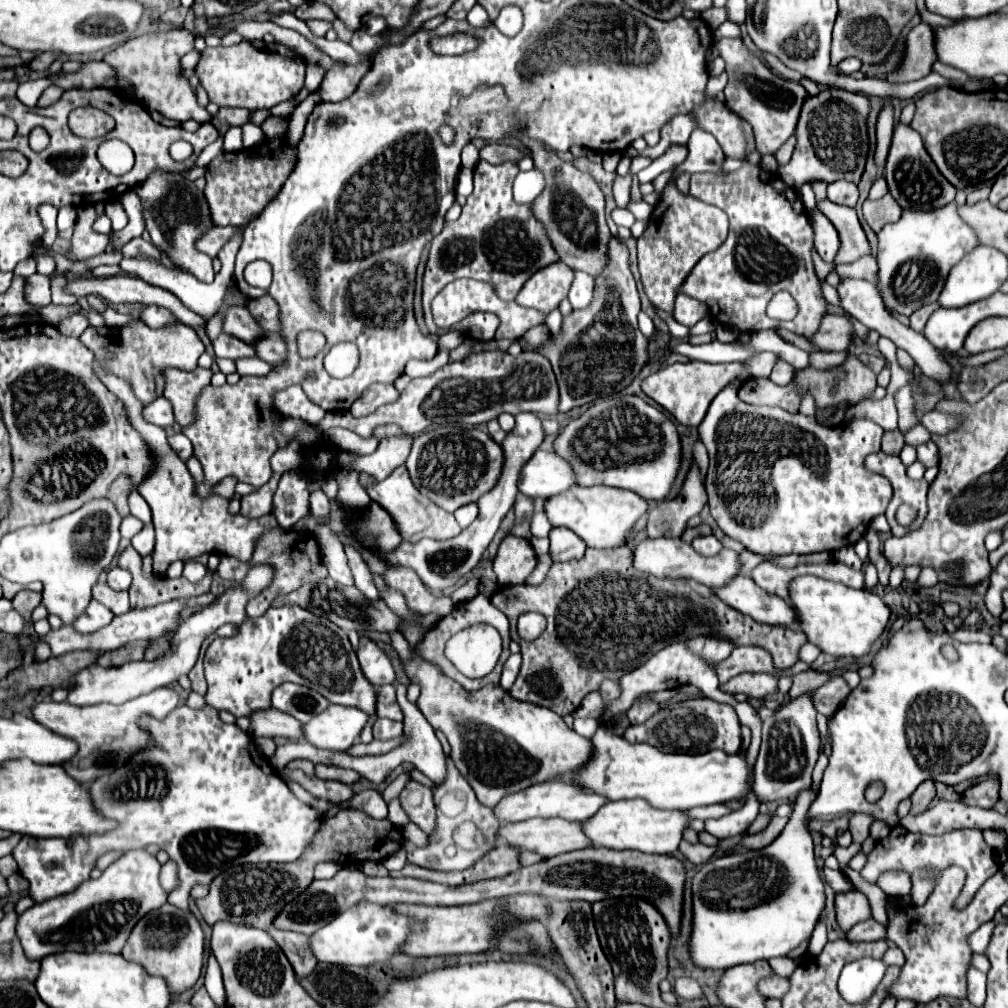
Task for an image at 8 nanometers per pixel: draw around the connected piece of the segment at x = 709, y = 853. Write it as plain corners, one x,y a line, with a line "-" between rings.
682,840
680,844
680,852
692,862
692,864
704,864
708,862
712,856
716,856
716,848
708,848
702,844
688,844
686,840

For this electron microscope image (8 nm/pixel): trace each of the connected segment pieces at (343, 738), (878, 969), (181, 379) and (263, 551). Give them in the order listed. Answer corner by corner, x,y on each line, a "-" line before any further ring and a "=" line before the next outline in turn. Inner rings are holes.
330,704
330,708
304,724
304,738
318,748
348,750
364,730
368,718
358,708
=
890,948
882,958
866,956
846,964
838,980
840,996
850,1004
868,1000
886,974
888,966
904,966
904,954
900,948
=
197,367
196,370
187,372
175,368
166,369
163,372
164,382
166,382
166,388
164,388
164,396
172,402
174,406
174,416
176,416
176,422
180,426
188,426
194,422
194,414
196,414
196,396
200,396
200,392
210,384
212,377
212,370
=
274,530
274,532
268,532
268,536
264,536
264,540
256,546
254,550
254,556
252,556
252,562
270,562
274,564
276,568
276,576
274,576
274,582
272,586
262,592
260,596
252,598
246,606
246,612
250,618
258,618
262,616
274,596
280,596
280,594
290,594
294,592
296,588
300,588
302,584
306,582
312,582
312,580
322,580
328,576
322,560
320,560
320,550
318,550
318,544
312,536
306,536
306,534
296,534
296,532
282,532
282,530

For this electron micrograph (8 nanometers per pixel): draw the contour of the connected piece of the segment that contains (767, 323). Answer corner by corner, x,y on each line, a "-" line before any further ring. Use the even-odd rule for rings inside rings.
742,166
722,176
692,174
690,196
722,208
730,218
730,232
720,248
706,254
694,266
680,292
708,304
710,316
718,324
734,326
740,332
782,326
802,336
816,334
828,310
812,262
812,226
798,192
788,188
776,174
758,166
-
780,290
788,290
798,304
798,314
790,322
778,322
766,316
770,298

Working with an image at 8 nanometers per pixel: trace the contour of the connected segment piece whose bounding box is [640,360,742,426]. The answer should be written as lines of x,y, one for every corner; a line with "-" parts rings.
676,362
670,364
662,370
658,370
656,374
648,376
640,388
646,396
650,396
654,402
658,402
662,408
666,408
676,420
680,420
680,424
684,426
698,426
704,416
706,410
710,406
710,402
714,400
714,396
732,380
736,380
738,372
740,372
742,364
732,362
732,364
708,364
708,362

